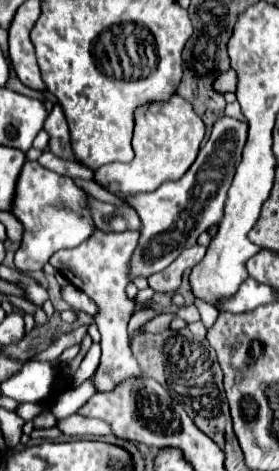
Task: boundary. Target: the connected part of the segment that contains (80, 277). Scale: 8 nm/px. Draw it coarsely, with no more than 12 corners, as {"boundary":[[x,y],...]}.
{"boundary":[[94,231],[50,265],[96,305],[96,391],[142,377],[126,297],[138,231]]}

